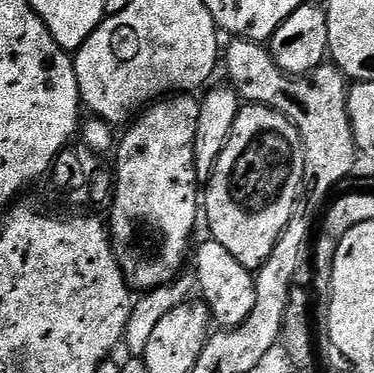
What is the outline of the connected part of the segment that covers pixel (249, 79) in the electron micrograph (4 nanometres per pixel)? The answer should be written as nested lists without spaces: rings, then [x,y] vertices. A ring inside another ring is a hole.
[[[235,39],[230,43],[232,45],[228,49],[226,46],[225,49],[225,65],[227,61],[227,77],[231,80],[228,81],[230,86],[235,89],[244,102],[270,105],[272,109],[276,109],[279,113],[284,113],[286,117],[290,117],[292,123],[298,127],[303,140],[303,158],[307,160],[308,166],[310,166],[309,180],[305,185],[305,197],[306,200],[308,197],[313,204],[321,204],[320,206],[322,206],[328,200],[327,192],[355,165],[356,150],[353,148],[351,120],[347,114],[349,89],[345,84],[343,74],[335,68],[334,64],[324,63],[318,69],[314,69],[312,73],[308,73],[306,77],[289,77],[275,66],[275,60],[271,57],[271,50],[266,44],[242,39]],[[327,145],[339,145],[339,150],[332,157],[327,157],[331,153],[331,149]]]

